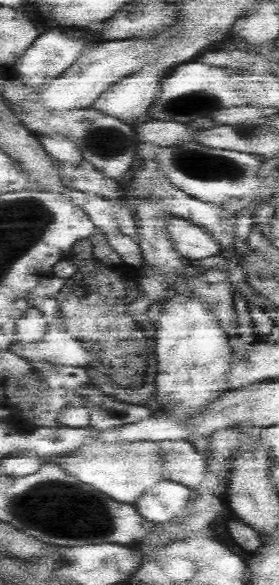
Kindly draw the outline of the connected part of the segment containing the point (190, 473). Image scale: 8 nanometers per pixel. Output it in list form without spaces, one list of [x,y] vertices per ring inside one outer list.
[[[170,440],[161,442],[161,445],[165,479],[191,488],[199,486],[208,467],[203,449],[190,445],[186,440]]]

